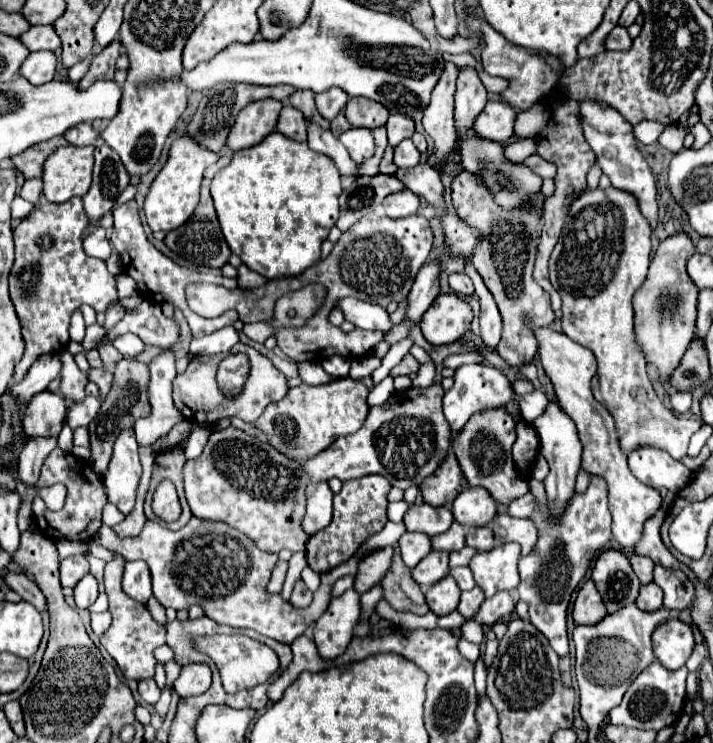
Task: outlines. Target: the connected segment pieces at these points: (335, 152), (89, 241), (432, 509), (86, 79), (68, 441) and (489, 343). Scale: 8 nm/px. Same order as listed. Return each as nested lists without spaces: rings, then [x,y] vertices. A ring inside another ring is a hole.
[[[311,124],[309,126],[309,140],[307,142],[309,142],[309,148],[311,150],[321,152],[321,154],[327,154],[329,158],[333,158],[335,166],[339,168],[339,172],[343,176],[351,176],[351,178],[357,178],[359,176],[359,164],[355,164],[349,158],[347,148],[329,130],[323,130],[323,128]]]
[[[99,227],[85,236],[83,248],[89,256],[97,256],[101,260],[107,260],[111,256],[111,244],[107,240],[106,231],[103,227]]]
[[[413,504],[405,512],[405,526],[409,532],[423,532],[423,534],[435,536],[449,530],[451,522],[453,522],[453,514],[451,514],[451,508],[447,506]]]
[[[115,40],[107,48],[103,48],[97,56],[93,56],[87,74],[79,80],[79,84],[83,88],[89,88],[93,80],[111,80],[115,74],[115,62],[119,58],[119,50],[121,50],[121,42]]]
[[[65,426],[58,436],[58,447],[65,452],[71,452],[73,446],[73,430],[68,426]]]
[[[471,262],[467,264],[467,276],[473,280],[475,284],[475,292],[479,296],[479,302],[481,302],[481,314],[479,314],[479,322],[481,322],[481,340],[487,348],[495,348],[501,340],[501,330],[503,330],[503,324],[501,324],[501,316],[499,316],[499,310],[497,310],[497,304],[491,296],[491,292],[485,288],[481,276],[477,274],[477,270],[471,266]]]

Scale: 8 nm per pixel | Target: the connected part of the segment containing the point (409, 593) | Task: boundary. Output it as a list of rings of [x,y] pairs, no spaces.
[[[395,548],[393,554],[393,564],[389,568],[389,572],[383,578],[383,592],[385,592],[385,600],[401,612],[413,612],[413,614],[427,614],[429,606],[425,602],[425,594],[421,590],[421,586],[413,580],[411,570],[405,566],[405,562],[401,560],[401,552],[399,548]]]

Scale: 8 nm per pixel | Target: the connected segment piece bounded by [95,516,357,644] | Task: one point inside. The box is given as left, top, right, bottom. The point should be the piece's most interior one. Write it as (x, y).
(210, 564)

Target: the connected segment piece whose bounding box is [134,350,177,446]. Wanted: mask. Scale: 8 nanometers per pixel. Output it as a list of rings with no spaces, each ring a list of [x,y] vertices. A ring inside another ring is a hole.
[[[165,350],[150,362],[149,369],[151,416],[135,423],[134,432],[139,446],[151,446],[155,438],[169,434],[169,430],[177,424],[177,408],[171,398],[171,382],[177,376],[173,352]]]

